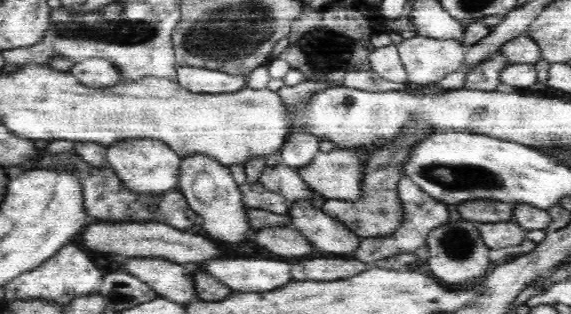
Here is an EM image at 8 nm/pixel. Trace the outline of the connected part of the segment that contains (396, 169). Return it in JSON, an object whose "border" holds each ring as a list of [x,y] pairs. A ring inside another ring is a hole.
{"border":[[[412,122],[405,125],[395,141],[386,142],[379,151],[375,151],[368,158],[360,179],[360,195],[355,200],[327,198],[321,210],[335,217],[361,239],[386,237],[393,234],[395,230],[401,229],[405,221],[405,210],[397,189],[398,181],[402,176],[402,167],[406,164],[412,147],[431,133],[430,125],[425,123]]]}

